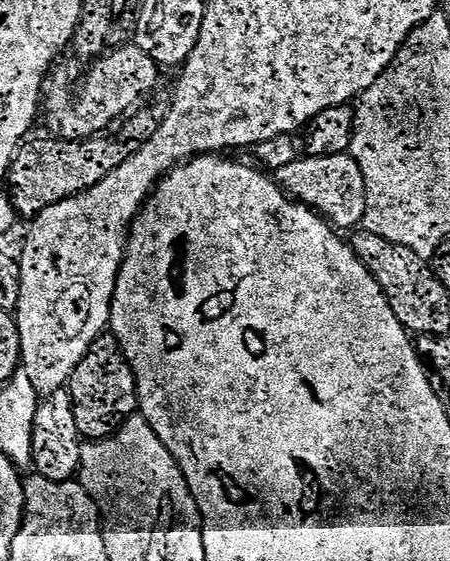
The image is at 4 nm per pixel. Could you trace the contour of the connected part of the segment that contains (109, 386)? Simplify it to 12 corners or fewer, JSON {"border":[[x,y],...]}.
{"border":[[98,343],[67,386],[78,435],[107,441],[122,428],[131,389]]}

